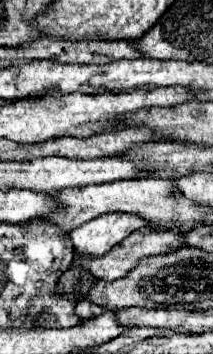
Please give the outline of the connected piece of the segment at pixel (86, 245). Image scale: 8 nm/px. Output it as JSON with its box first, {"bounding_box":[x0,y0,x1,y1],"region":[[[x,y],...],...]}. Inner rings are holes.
{"bounding_box":[71,212,153,256],"region":[[[111,212],[103,214],[71,232],[71,240],[77,254],[91,254],[101,256],[111,246],[127,238],[133,230],[139,230],[143,226],[153,226],[151,222],[145,222],[137,214],[125,214],[125,212]]]}

